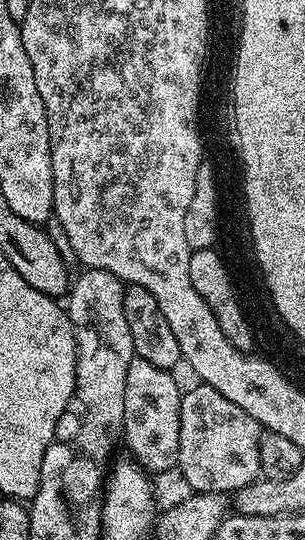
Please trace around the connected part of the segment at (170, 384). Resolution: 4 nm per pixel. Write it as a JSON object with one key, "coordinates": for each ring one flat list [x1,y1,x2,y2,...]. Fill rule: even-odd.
{"coordinates":[[135,359,125,374,125,414,121,429,122,443,127,443,130,459,144,472,167,472,179,462,179,435,181,434,181,387,165,368]]}

